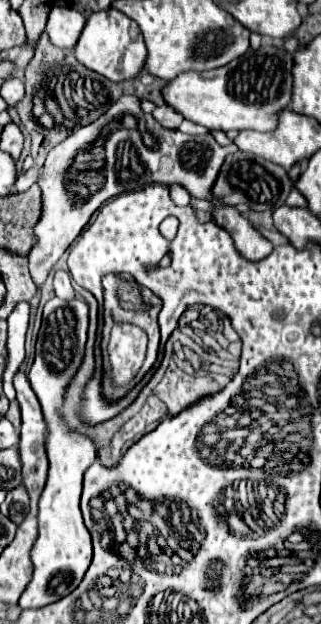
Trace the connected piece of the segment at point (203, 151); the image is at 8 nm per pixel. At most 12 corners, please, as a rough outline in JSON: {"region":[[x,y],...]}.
{"region":[[123,95],[39,177],[33,281],[103,201],[179,183],[247,261],[273,245],[211,191],[233,143],[165,129]]}

